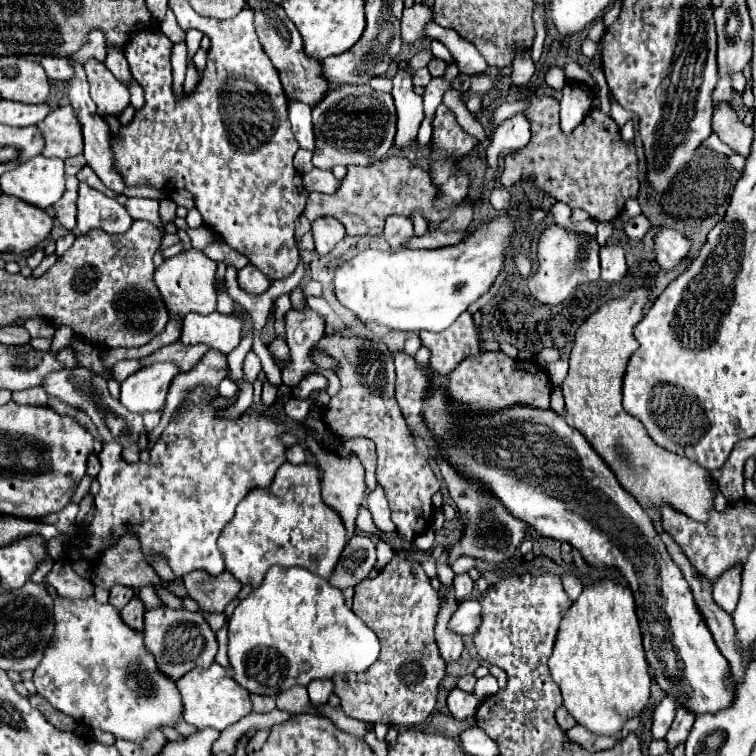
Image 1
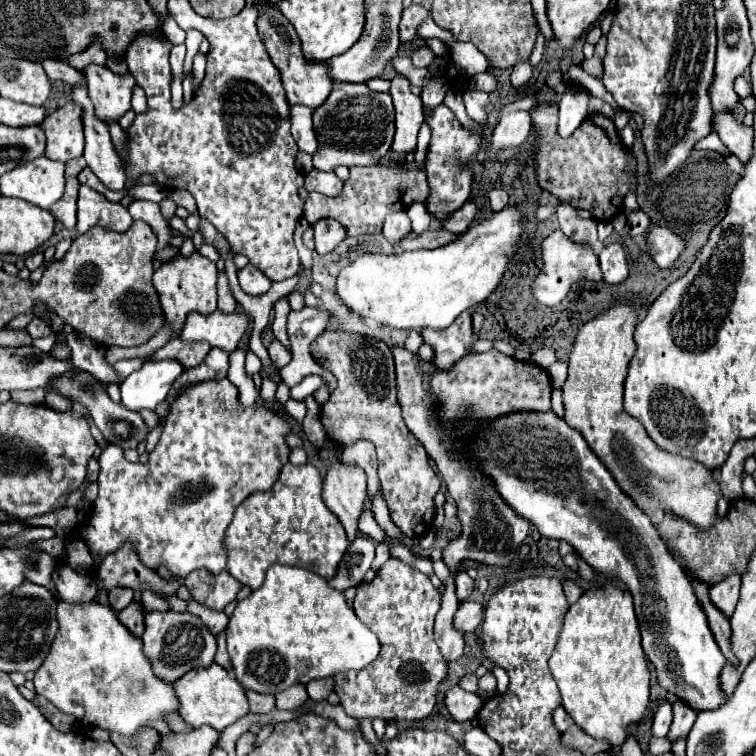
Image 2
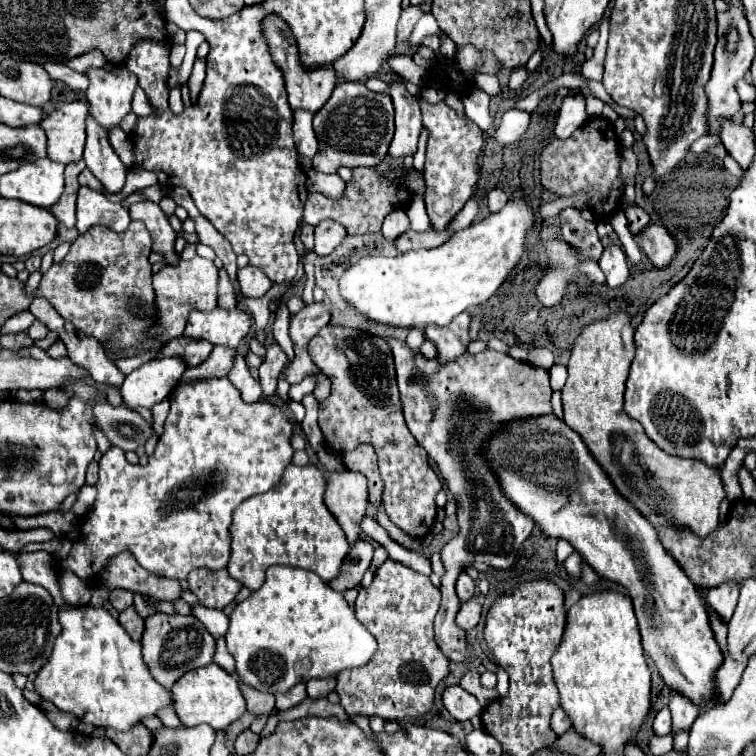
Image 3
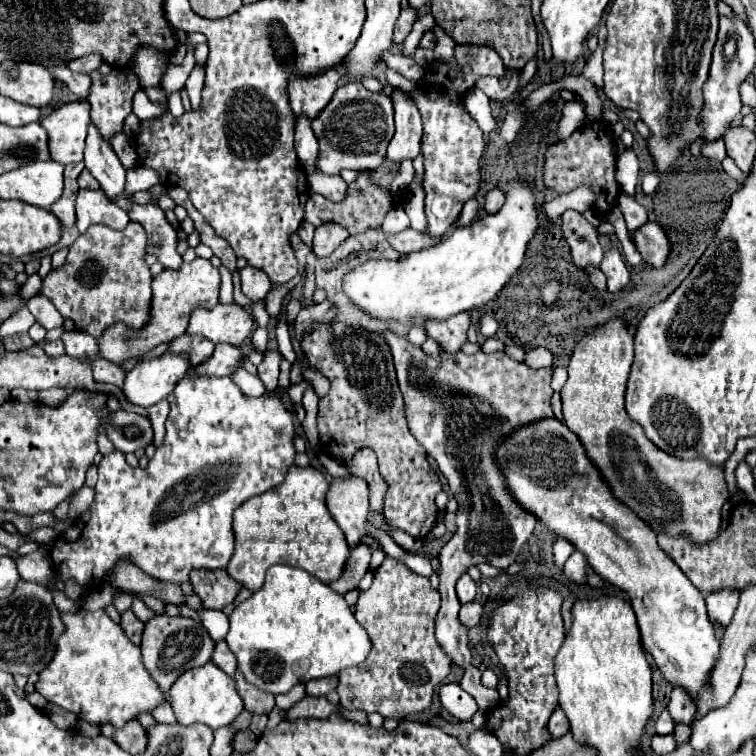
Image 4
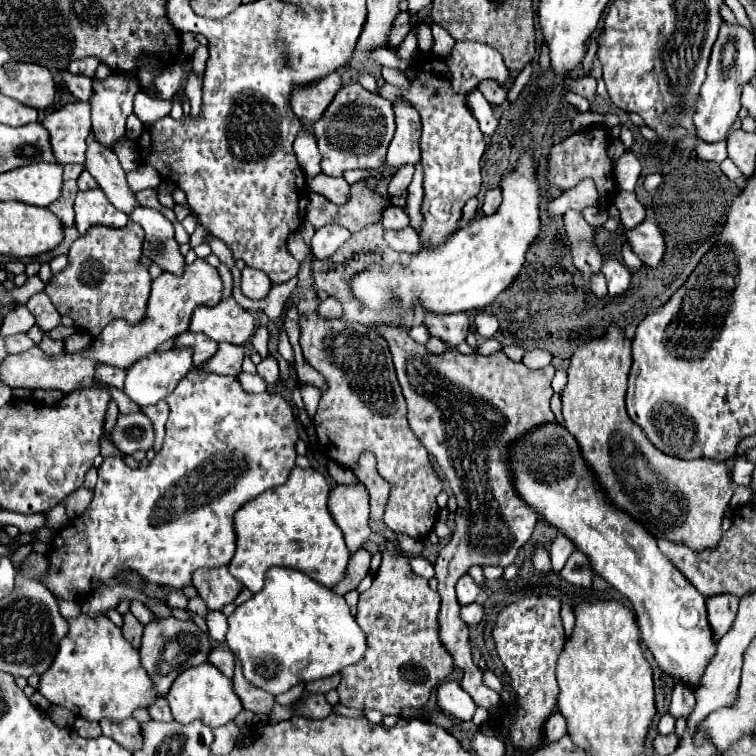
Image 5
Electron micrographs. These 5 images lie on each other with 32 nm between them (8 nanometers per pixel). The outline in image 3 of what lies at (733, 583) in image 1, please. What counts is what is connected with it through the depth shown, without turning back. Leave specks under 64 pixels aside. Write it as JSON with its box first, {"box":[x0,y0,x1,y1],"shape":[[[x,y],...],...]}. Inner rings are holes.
{"box":[706,584,738,622],"shape":[[[722,584],[718,588],[712,588],[706,594],[708,608],[720,616],[720,620],[728,622],[734,614],[734,608],[738,604],[738,588],[736,584]]]}

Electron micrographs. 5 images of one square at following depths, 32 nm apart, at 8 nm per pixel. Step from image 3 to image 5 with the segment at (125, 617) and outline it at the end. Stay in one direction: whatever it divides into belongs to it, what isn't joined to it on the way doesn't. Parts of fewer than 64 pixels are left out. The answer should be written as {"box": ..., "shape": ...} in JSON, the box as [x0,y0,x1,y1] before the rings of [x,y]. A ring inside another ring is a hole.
{"box":[122,612,142,648],"shape":[[[128,612],[124,614],[124,626],[122,626],[122,634],[124,638],[134,646],[134,648],[140,648],[140,640],[142,640],[142,624]]]}

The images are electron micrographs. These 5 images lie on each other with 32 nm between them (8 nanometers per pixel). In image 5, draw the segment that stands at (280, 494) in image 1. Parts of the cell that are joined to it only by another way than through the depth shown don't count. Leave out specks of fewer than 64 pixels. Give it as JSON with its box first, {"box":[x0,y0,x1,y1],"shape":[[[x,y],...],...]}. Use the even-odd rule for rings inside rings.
{"box":[228,468,348,592],"shape":[[[294,468],[288,482],[262,492],[234,514],[234,528],[238,534],[236,554],[228,566],[230,574],[240,580],[250,592],[260,592],[264,574],[270,566],[294,568],[308,574],[326,588],[334,588],[344,578],[348,566],[348,548],[340,528],[328,510],[330,486],[326,478],[314,468]]]}

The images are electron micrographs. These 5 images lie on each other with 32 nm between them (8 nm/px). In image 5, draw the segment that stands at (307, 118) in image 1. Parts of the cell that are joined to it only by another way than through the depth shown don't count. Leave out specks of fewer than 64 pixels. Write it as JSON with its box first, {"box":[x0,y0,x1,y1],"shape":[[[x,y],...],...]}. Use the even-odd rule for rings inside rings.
{"box":[294,134,322,180],"shape":[[[300,134],[296,138],[296,142],[294,142],[294,152],[296,152],[298,164],[300,164],[300,168],[302,168],[302,172],[306,174],[308,180],[322,172],[322,168],[320,168],[320,152],[318,152],[318,146],[316,146],[316,138],[312,138],[308,134]]]}

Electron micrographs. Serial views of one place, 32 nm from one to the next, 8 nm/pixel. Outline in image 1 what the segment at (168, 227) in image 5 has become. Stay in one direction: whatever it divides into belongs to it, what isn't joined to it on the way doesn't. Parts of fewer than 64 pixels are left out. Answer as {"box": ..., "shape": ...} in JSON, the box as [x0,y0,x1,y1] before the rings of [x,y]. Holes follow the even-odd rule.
{"box":[126,198,166,236],"shape":[[[128,198],[126,202],[126,210],[134,220],[148,220],[150,224],[154,224],[162,236],[166,234],[164,230],[164,222],[160,220],[158,214],[158,200],[148,200],[148,198]]]}

